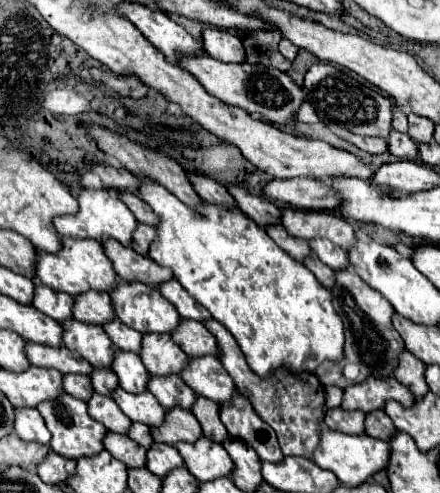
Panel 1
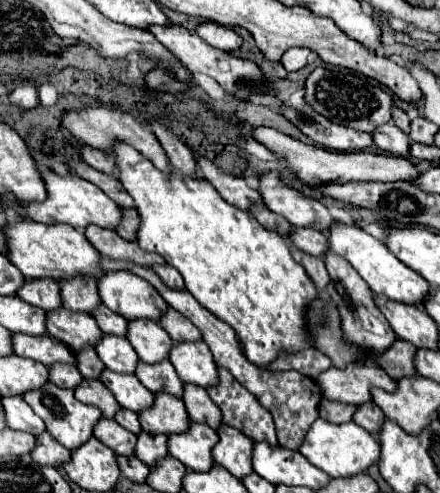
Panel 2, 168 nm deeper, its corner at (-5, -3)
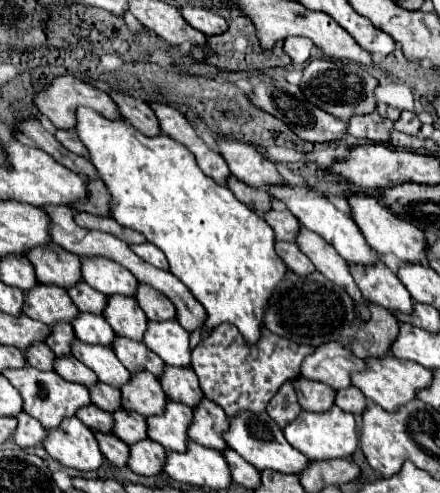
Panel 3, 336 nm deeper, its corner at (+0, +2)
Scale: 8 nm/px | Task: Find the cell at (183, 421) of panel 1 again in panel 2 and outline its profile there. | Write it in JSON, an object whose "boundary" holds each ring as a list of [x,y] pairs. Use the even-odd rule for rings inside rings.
{"boundary":[[[159,391],[151,407],[139,411],[139,423],[147,433],[183,433],[189,425],[189,415],[183,409],[183,401]]]}

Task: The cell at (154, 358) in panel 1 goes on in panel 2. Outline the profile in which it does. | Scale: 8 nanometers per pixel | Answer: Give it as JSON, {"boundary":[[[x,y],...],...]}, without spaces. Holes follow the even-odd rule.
{"boundary":[[[133,319],[127,323],[127,341],[139,355],[139,359],[147,363],[155,363],[167,357],[167,349],[171,349],[173,341],[167,337],[167,331],[155,321]]]}

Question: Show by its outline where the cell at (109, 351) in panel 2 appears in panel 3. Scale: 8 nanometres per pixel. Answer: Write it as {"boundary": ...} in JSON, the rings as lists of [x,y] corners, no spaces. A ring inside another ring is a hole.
{"boundary":[[[82,312],[74,322],[72,328],[76,332],[76,338],[84,344],[102,344],[106,348],[112,348],[112,342],[116,338],[116,332],[106,324],[104,316],[86,314]]]}

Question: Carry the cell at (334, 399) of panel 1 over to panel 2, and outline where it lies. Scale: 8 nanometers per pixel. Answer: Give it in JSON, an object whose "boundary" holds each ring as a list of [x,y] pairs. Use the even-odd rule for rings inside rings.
{"boundary":[[[317,419],[307,431],[305,441],[299,447],[299,453],[303,453],[303,457],[307,457],[315,467],[323,469],[329,477],[351,477],[363,473],[371,463],[377,463],[381,449],[379,443],[371,437],[371,433],[367,433],[353,421],[335,425],[325,419]]]}

